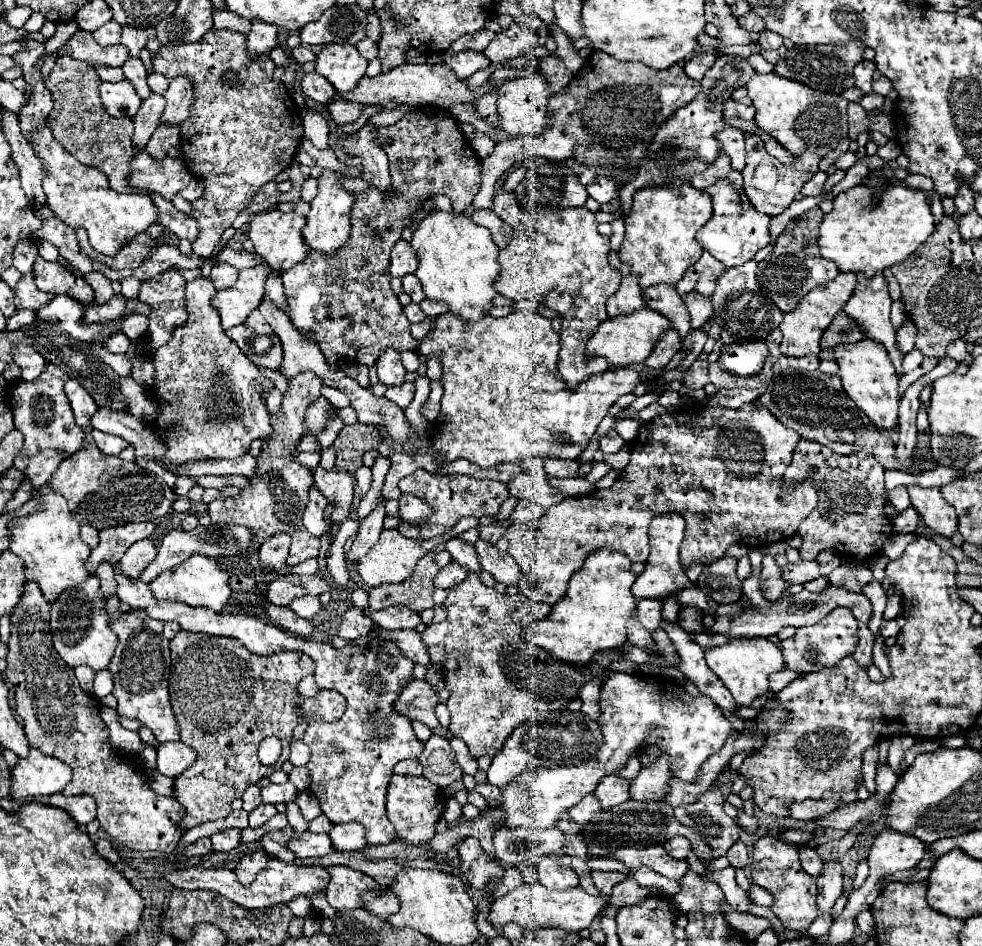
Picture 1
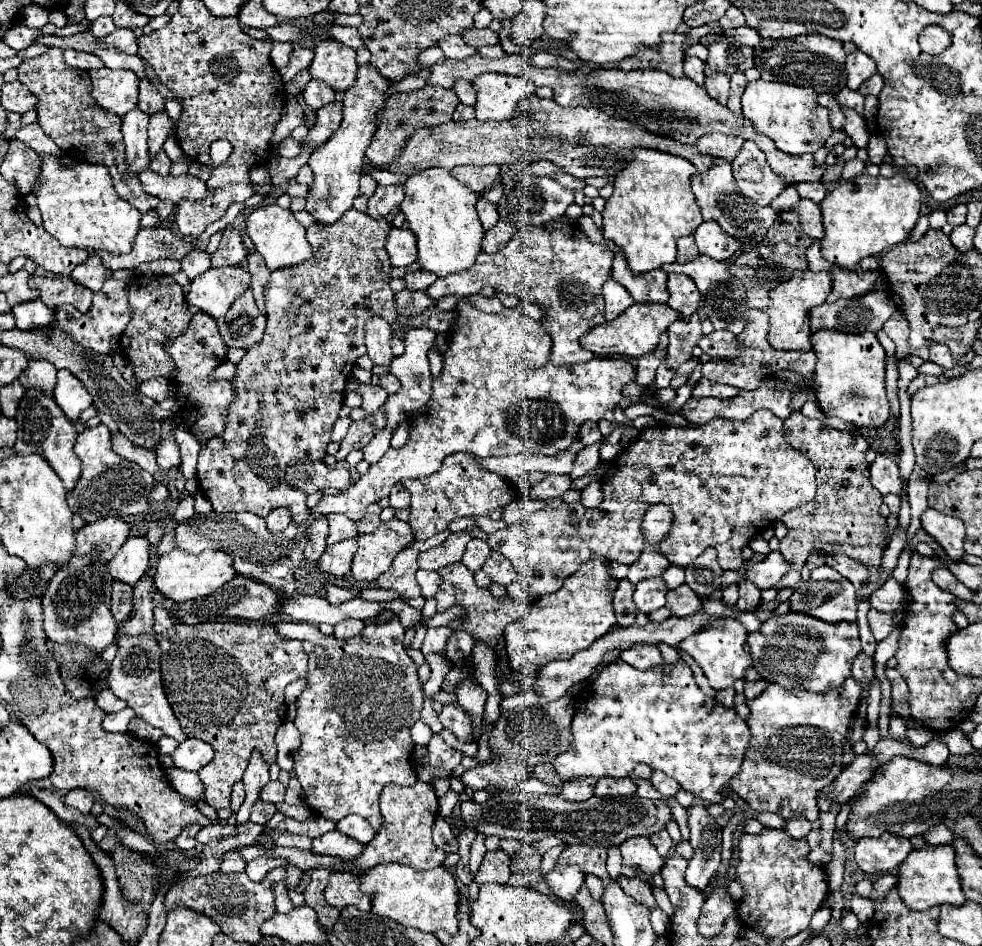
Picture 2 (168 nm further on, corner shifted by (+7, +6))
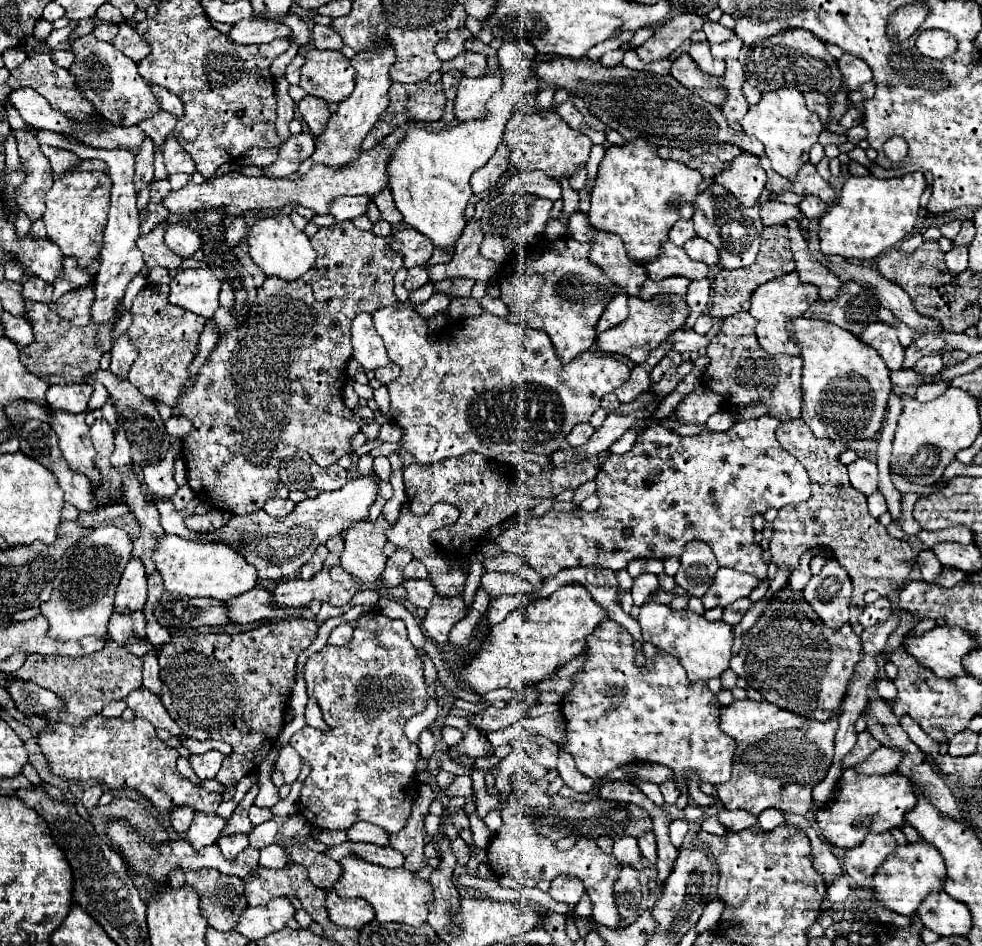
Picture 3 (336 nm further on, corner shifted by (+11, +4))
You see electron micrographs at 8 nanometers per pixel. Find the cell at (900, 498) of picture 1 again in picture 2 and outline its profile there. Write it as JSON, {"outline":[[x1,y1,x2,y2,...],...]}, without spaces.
{"outline":[[880,453,876,461,870,465,870,481,882,495,902,491,902,479,898,473,898,465,886,453]]}

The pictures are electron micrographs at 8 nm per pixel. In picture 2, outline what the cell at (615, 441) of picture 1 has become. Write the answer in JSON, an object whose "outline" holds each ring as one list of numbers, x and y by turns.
{"outline":[[586,421,586,423,580,427,578,437,580,437,580,441,582,441,584,445,594,445,594,443,598,443,598,441,602,439,602,433,600,433,600,429,598,429,598,423]]}

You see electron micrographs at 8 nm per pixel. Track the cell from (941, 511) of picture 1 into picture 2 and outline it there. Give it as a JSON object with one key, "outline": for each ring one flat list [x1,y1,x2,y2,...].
{"outline":[[928,507,922,515,922,527,926,533,930,533,946,551,946,555,954,561,958,561,964,555,962,543,964,543,964,525,960,519,948,517,946,513,940,513,932,507]]}

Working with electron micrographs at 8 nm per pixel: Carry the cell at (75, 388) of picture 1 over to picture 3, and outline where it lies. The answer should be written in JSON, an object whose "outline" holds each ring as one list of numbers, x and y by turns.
{"outline":[[74,383,74,385,50,385,46,393,46,401,52,409,64,413,84,413,88,409,88,401,92,395,92,387,88,383]]}

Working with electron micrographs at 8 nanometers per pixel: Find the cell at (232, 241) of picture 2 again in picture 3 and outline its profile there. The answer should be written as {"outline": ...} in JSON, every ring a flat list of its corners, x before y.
{"outline":[[234,217,234,221,226,227,226,241,230,247,238,245,242,239,246,239,246,233,248,233,248,225,244,221,244,217]]}

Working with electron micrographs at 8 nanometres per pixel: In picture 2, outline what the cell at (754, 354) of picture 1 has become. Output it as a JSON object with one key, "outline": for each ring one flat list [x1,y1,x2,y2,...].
{"outline":[[712,331,698,341,698,347,712,359,732,359,740,355,740,341,728,331]]}

